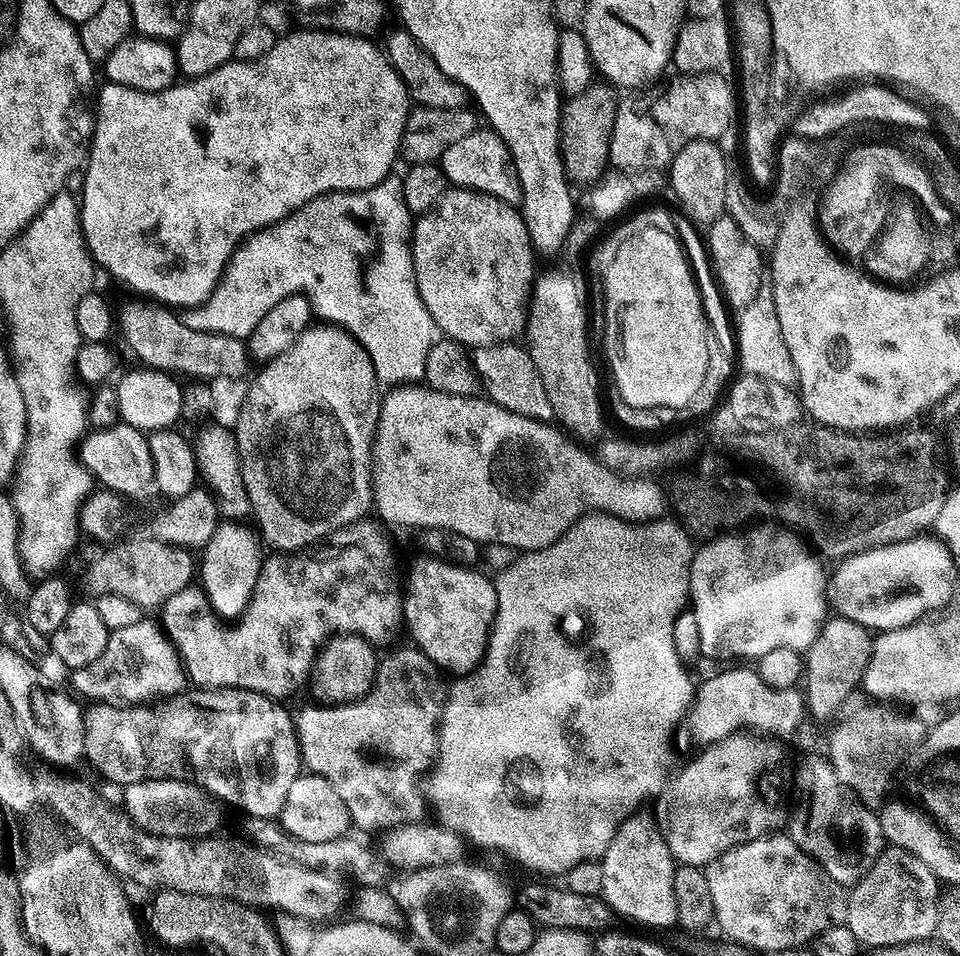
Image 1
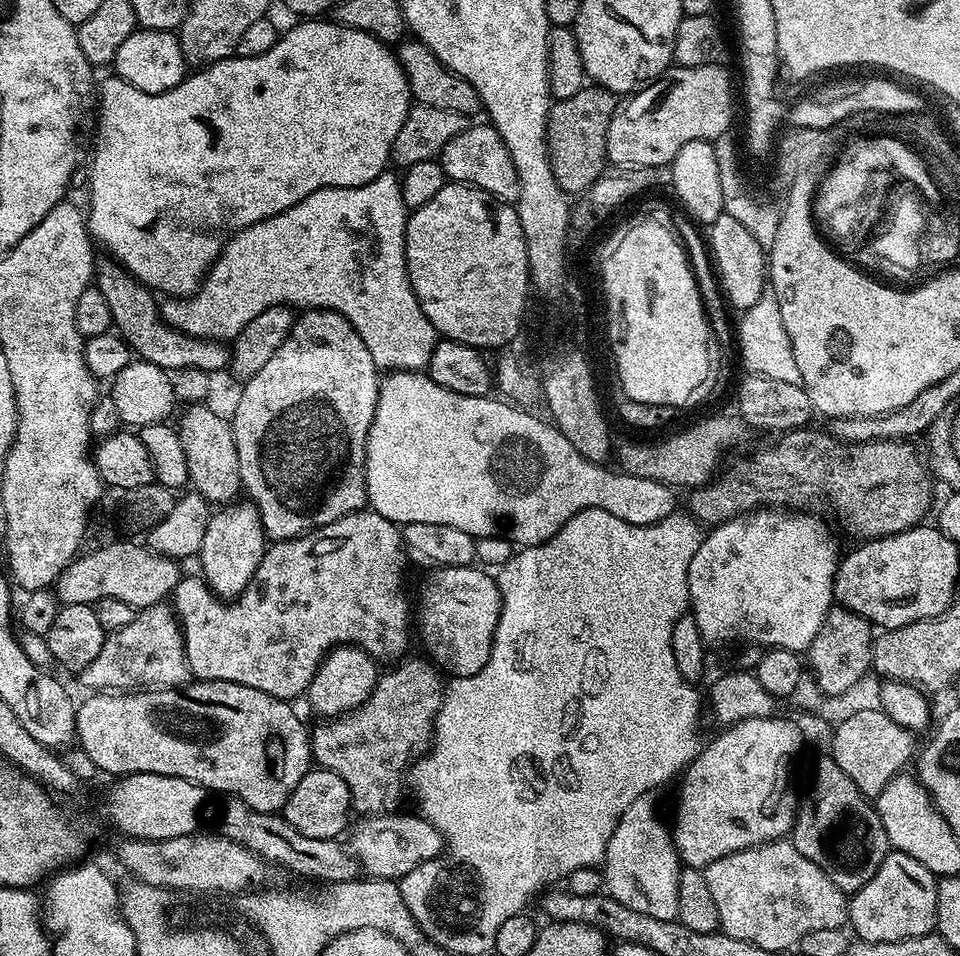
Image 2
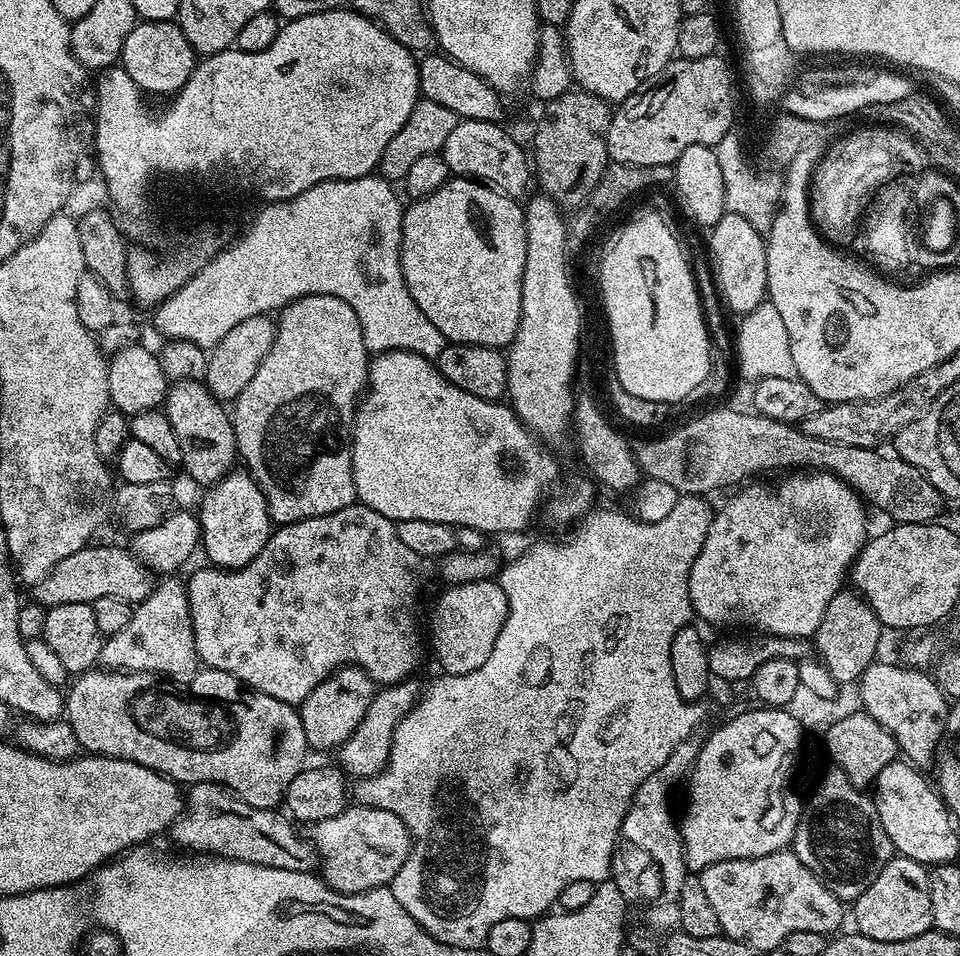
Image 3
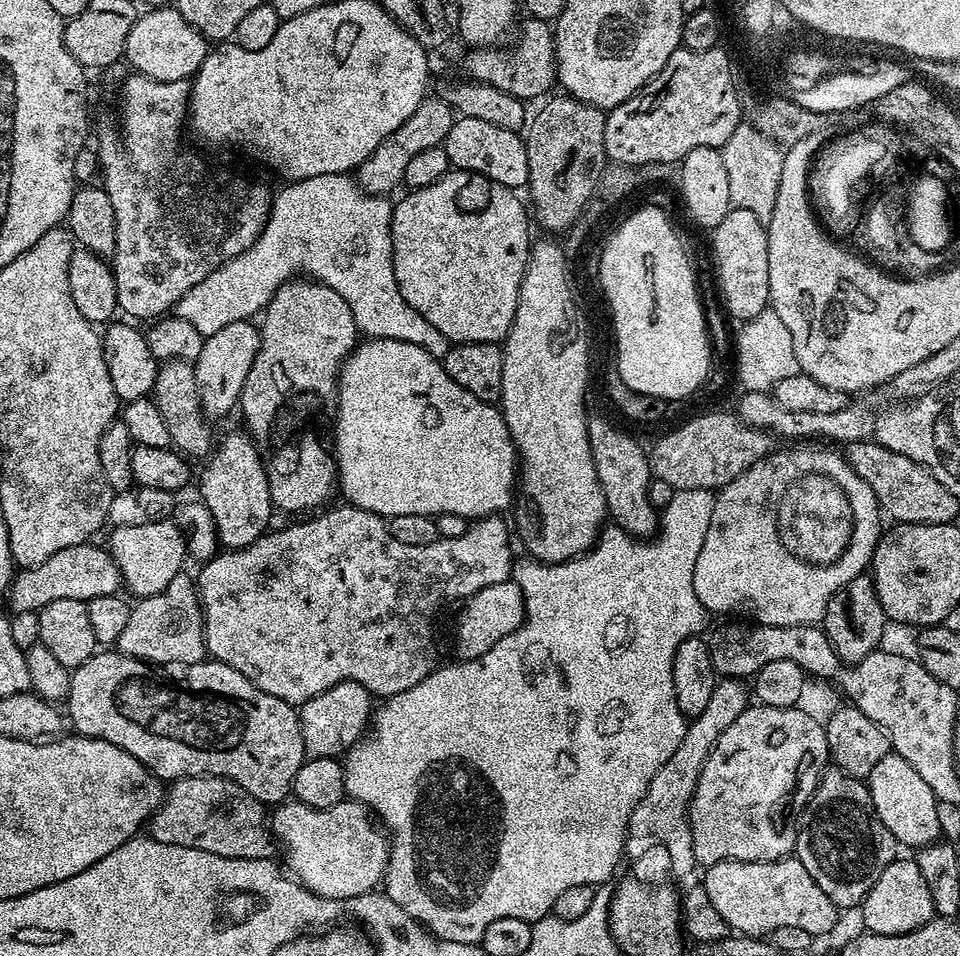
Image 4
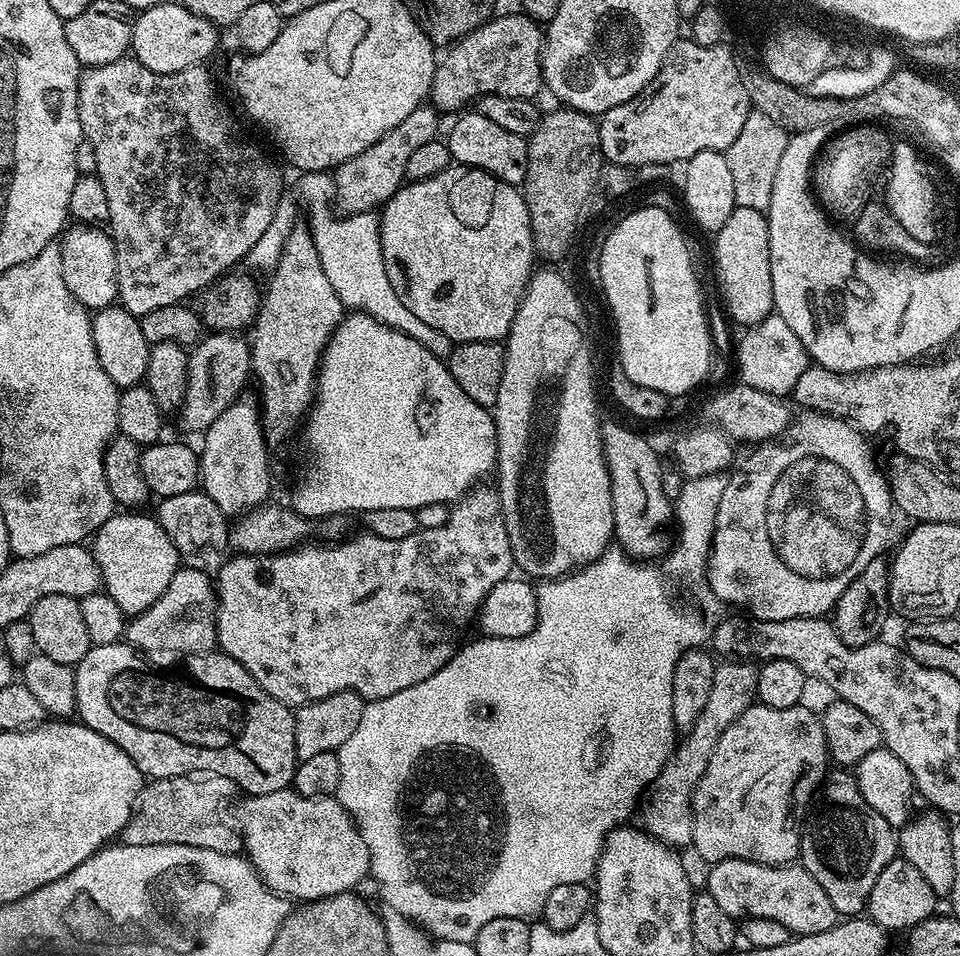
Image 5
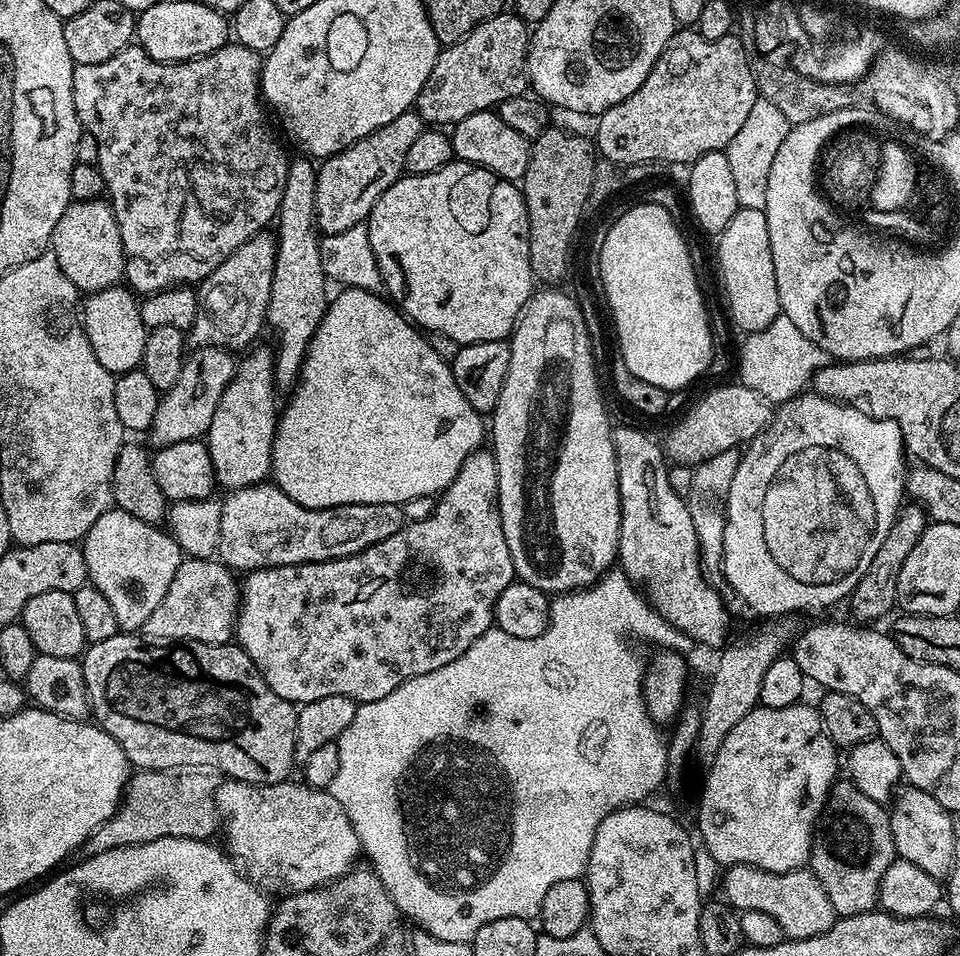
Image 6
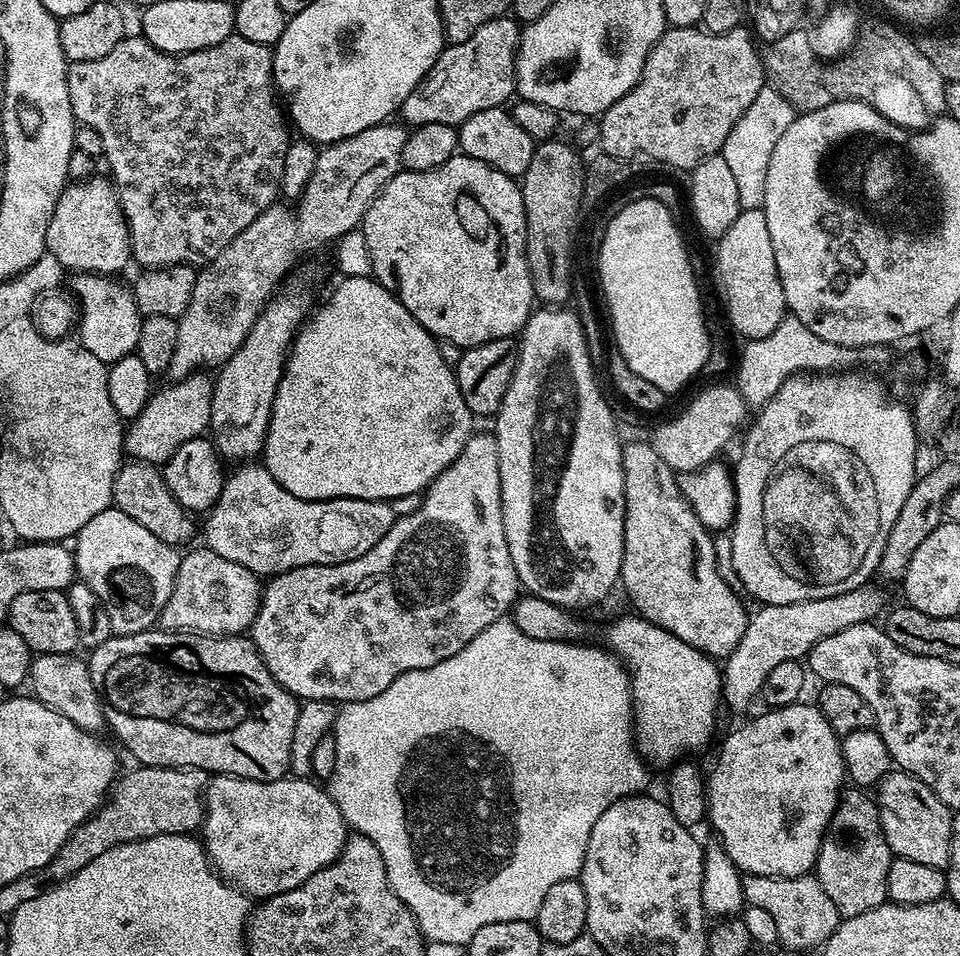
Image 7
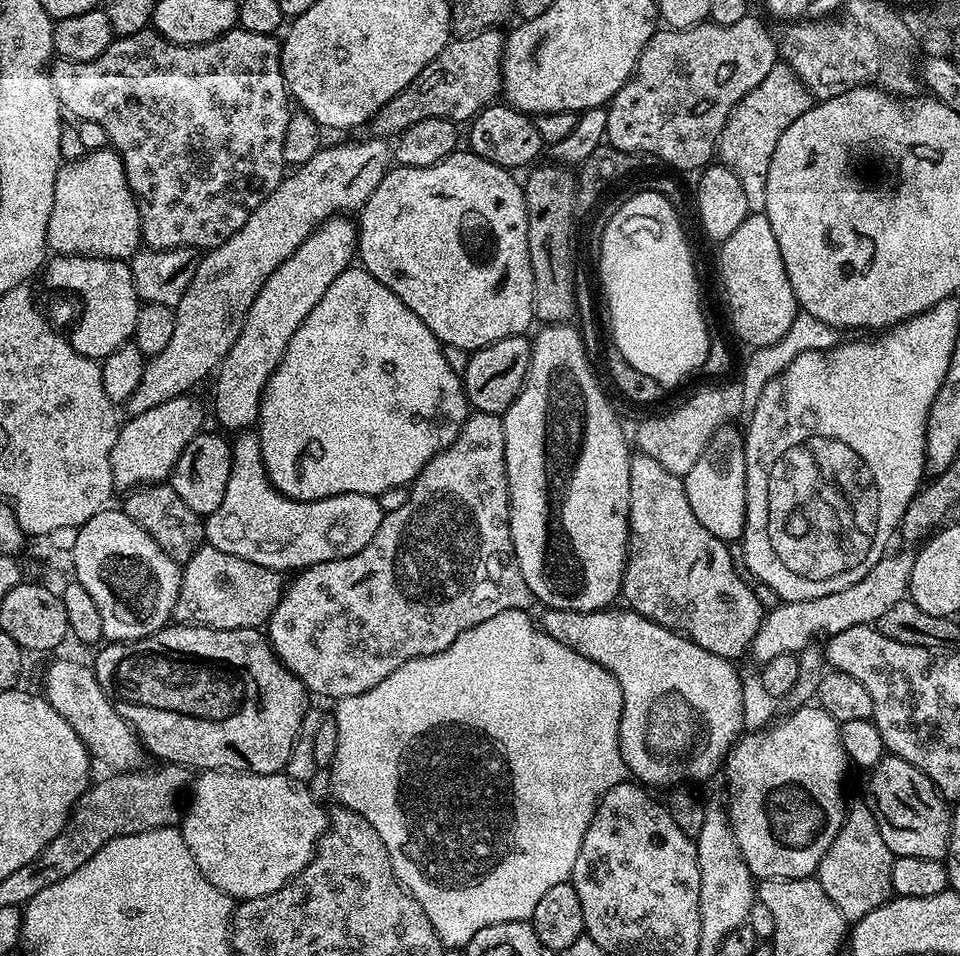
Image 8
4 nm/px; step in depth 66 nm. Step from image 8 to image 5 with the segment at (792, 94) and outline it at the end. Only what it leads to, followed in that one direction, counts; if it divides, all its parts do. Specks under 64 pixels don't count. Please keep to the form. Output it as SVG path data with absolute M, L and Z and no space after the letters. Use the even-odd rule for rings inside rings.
M755 110L749 111L738 138L734 138L734 143L724 153L734 181L736 207L767 213L770 194L774 194L774 174L778 170L778 161L782 159L782 150L788 145L788 137L789 133L778 126L774 118L766 118L766 114Z

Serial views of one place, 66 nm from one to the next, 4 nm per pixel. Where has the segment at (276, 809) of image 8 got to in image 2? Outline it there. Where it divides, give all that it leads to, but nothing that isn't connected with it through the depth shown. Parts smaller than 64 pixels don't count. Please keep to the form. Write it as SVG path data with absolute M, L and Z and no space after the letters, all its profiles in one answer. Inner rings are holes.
M372 814L367 817L368 820L364 825L360 828L360 854L358 853L359 859L364 859L364 868L369 877L372 878L383 878L385 880L396 880L397 878L407 877L409 872L414 872L420 864L423 864L425 860L434 860L437 859L441 855L440 851L445 851L446 841L443 836L441 836L440 832L429 823L428 820L424 819L423 816L419 814L413 814L413 816L396 816L397 814Z

